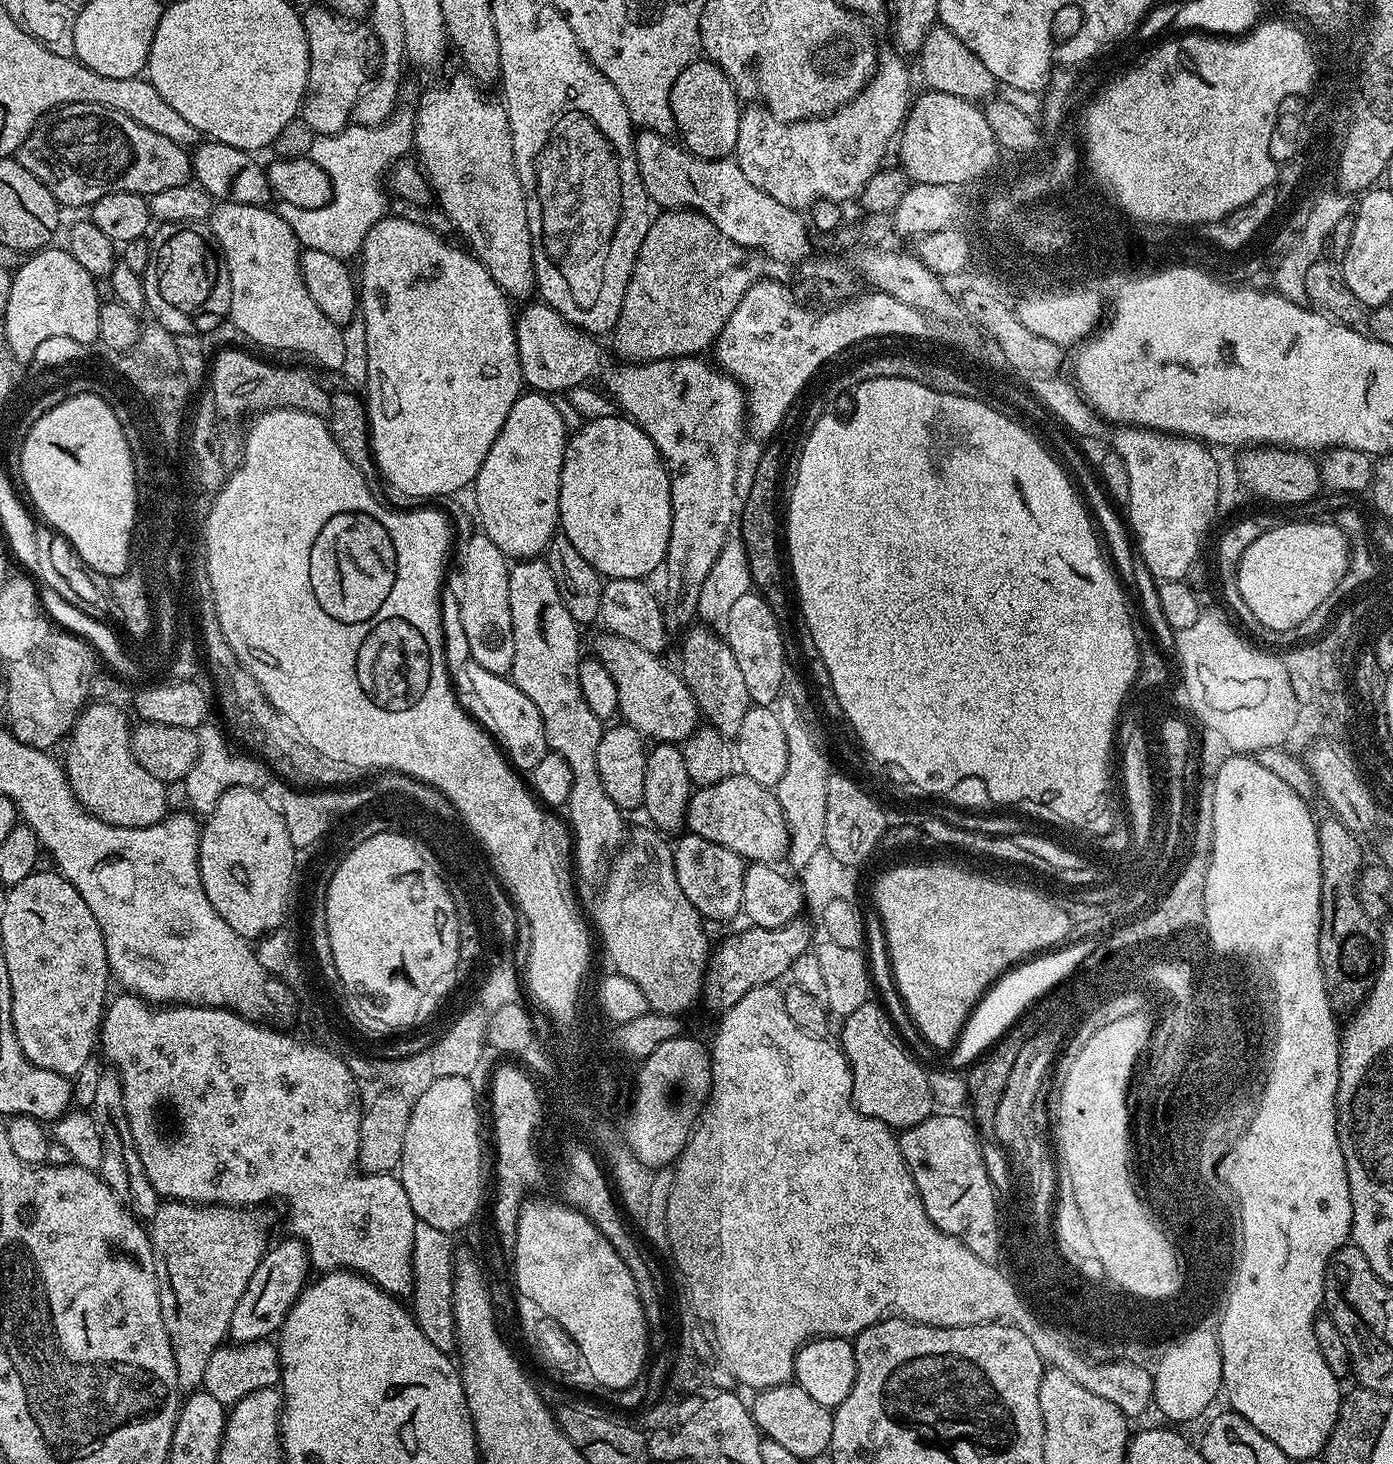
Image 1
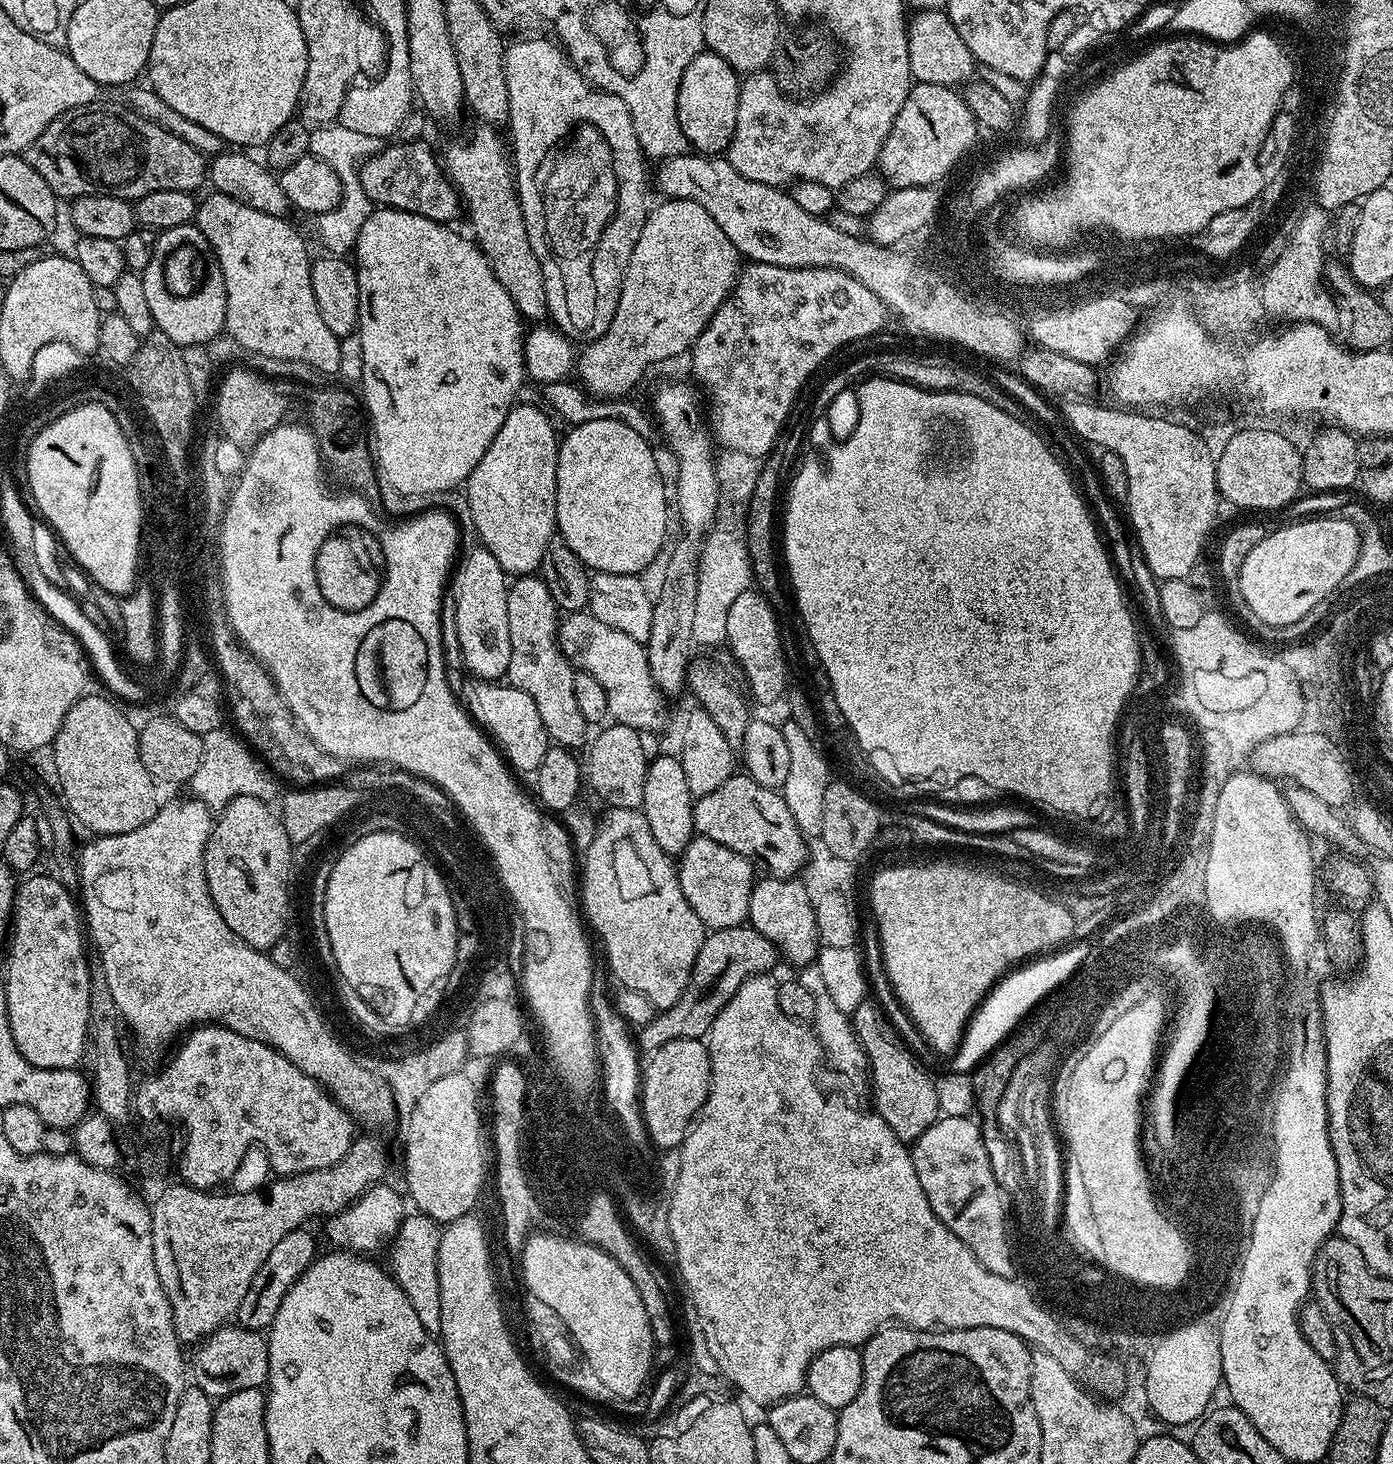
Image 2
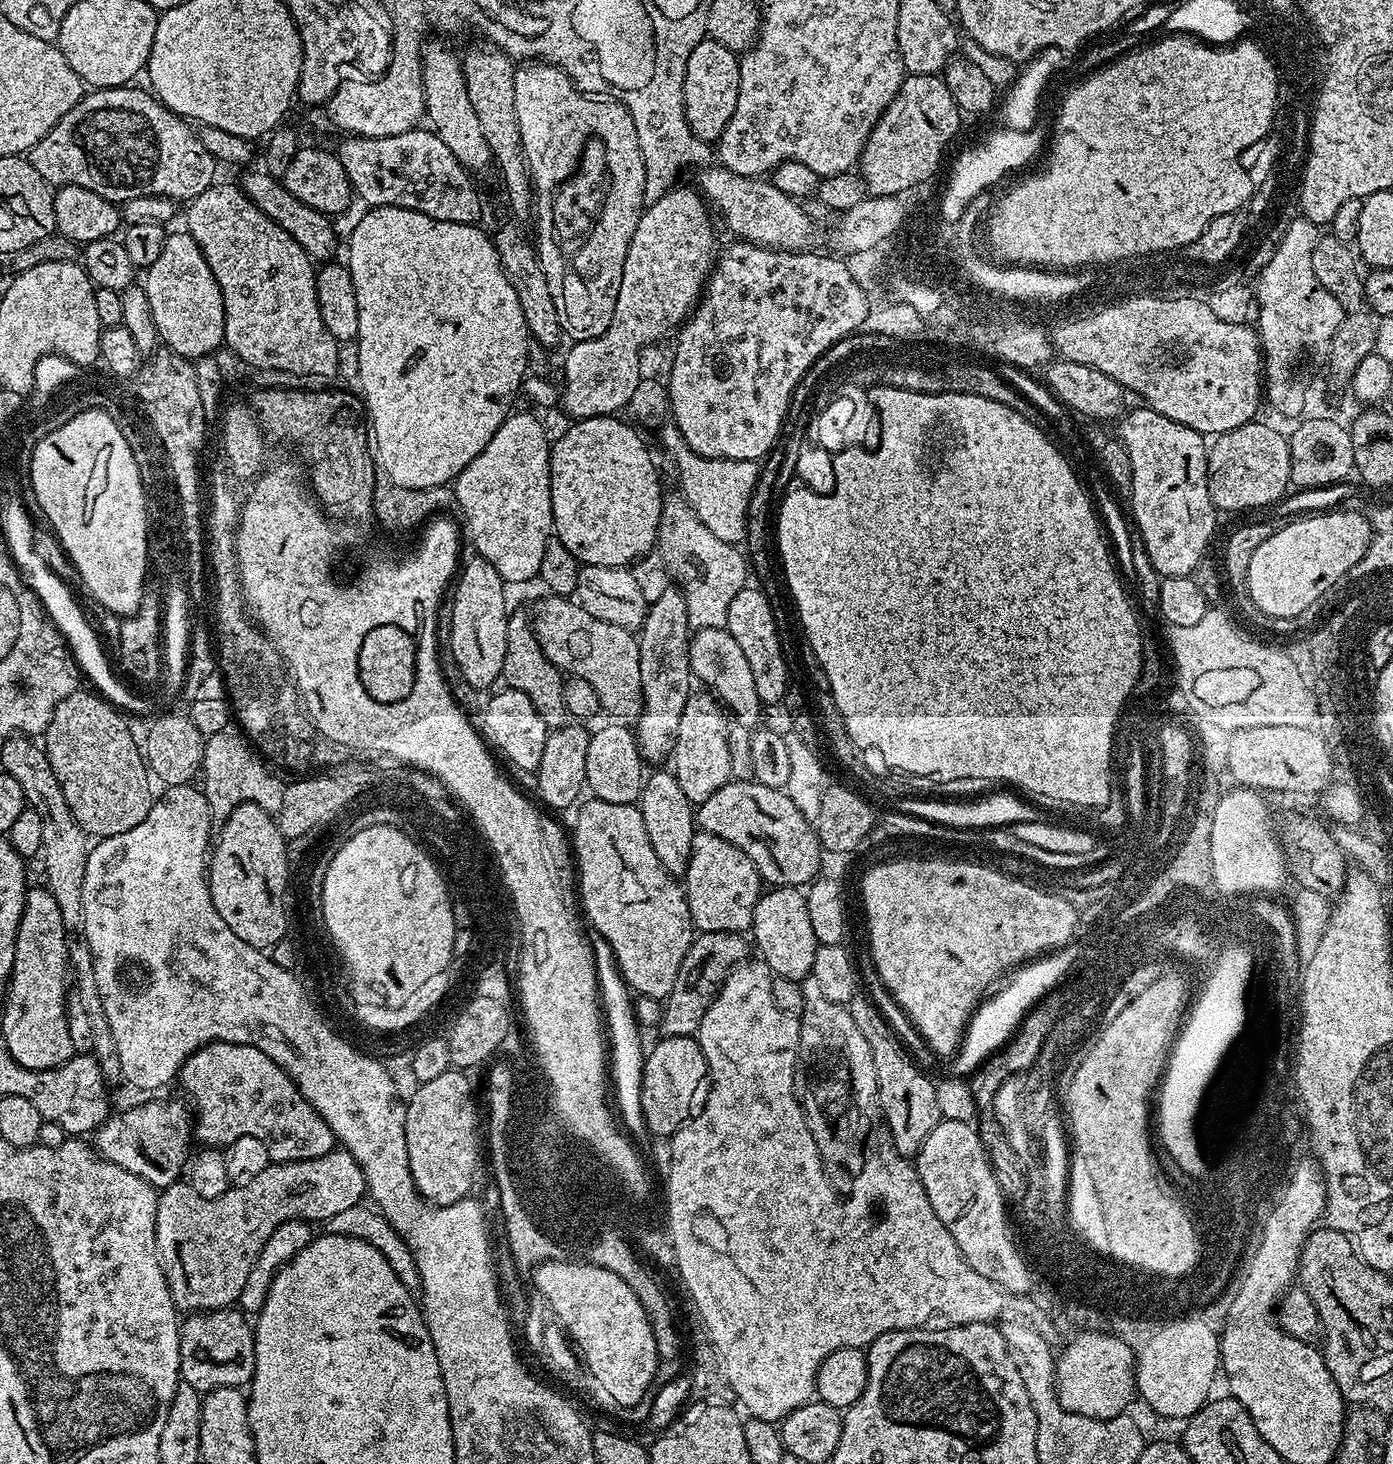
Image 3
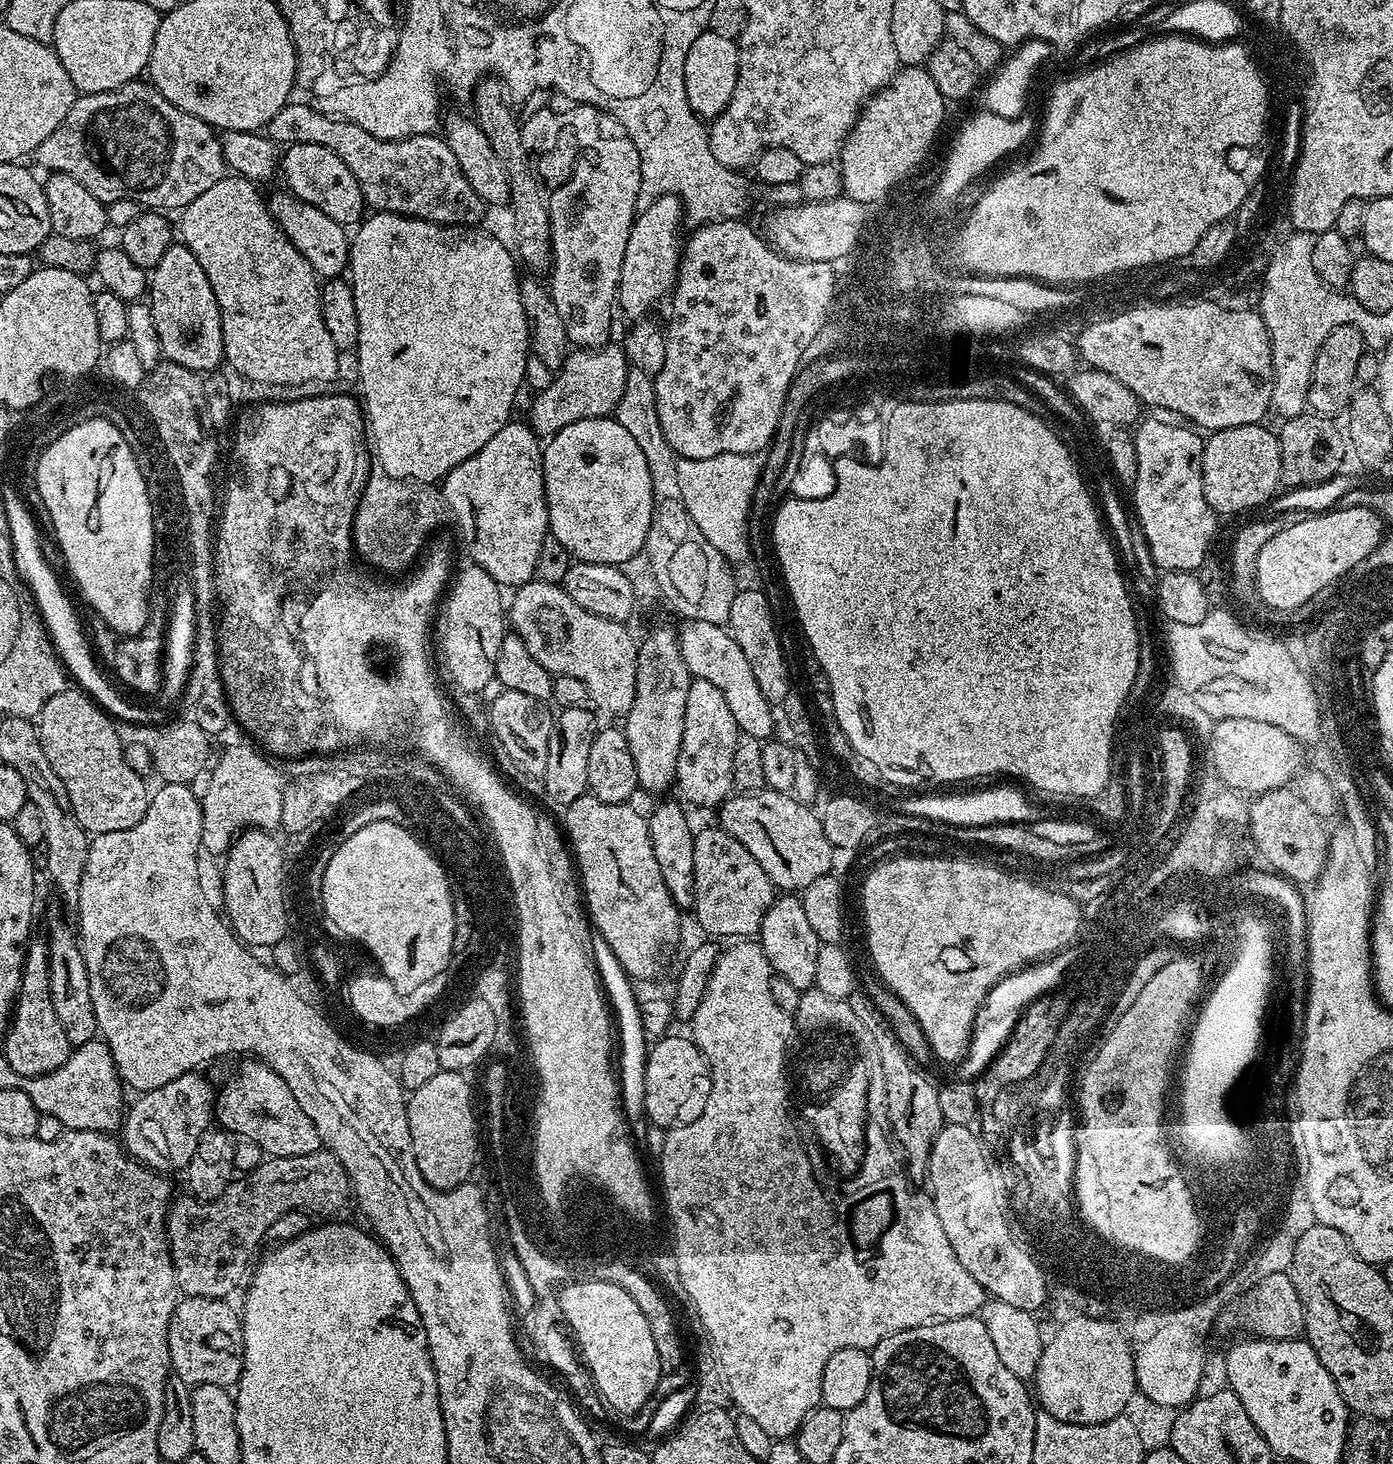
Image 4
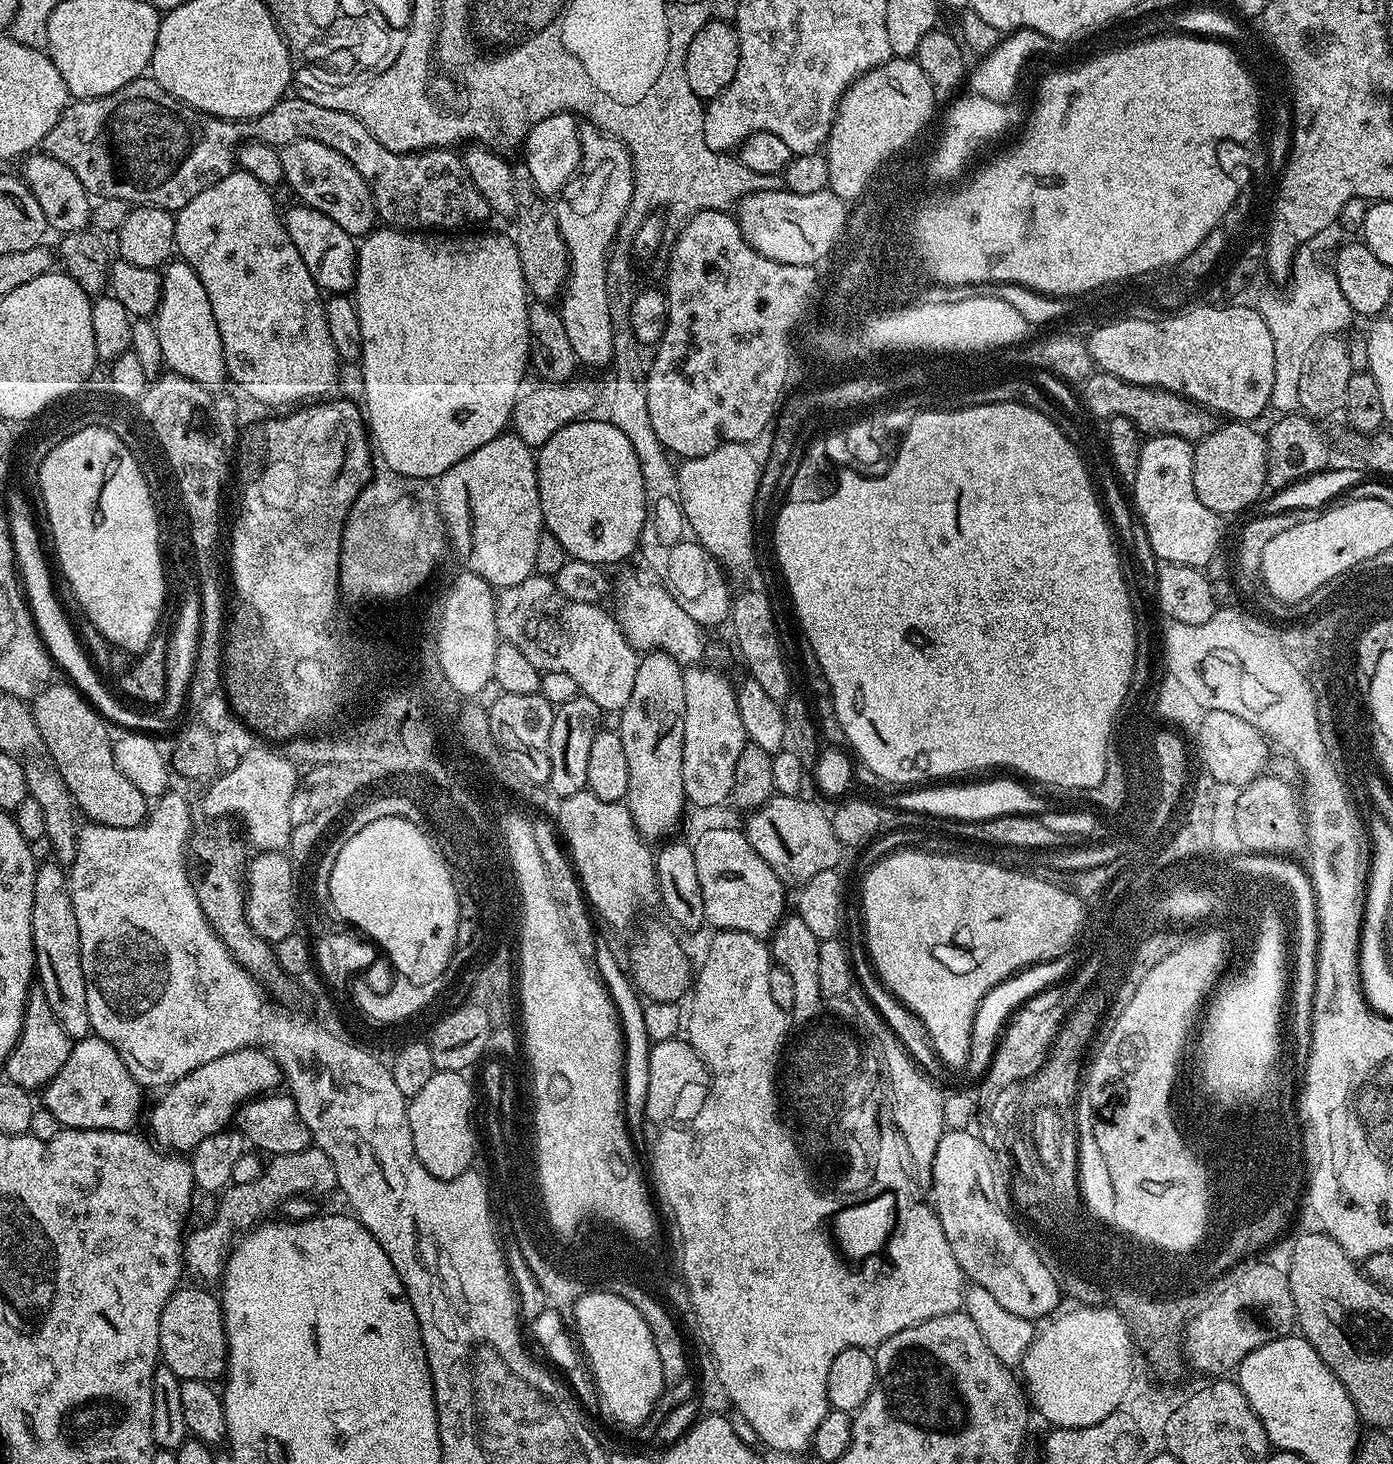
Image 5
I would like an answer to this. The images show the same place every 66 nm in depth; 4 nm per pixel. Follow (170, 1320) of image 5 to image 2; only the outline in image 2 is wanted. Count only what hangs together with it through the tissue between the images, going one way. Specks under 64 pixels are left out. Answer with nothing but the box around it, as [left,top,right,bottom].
[190,1322,268,1398]

